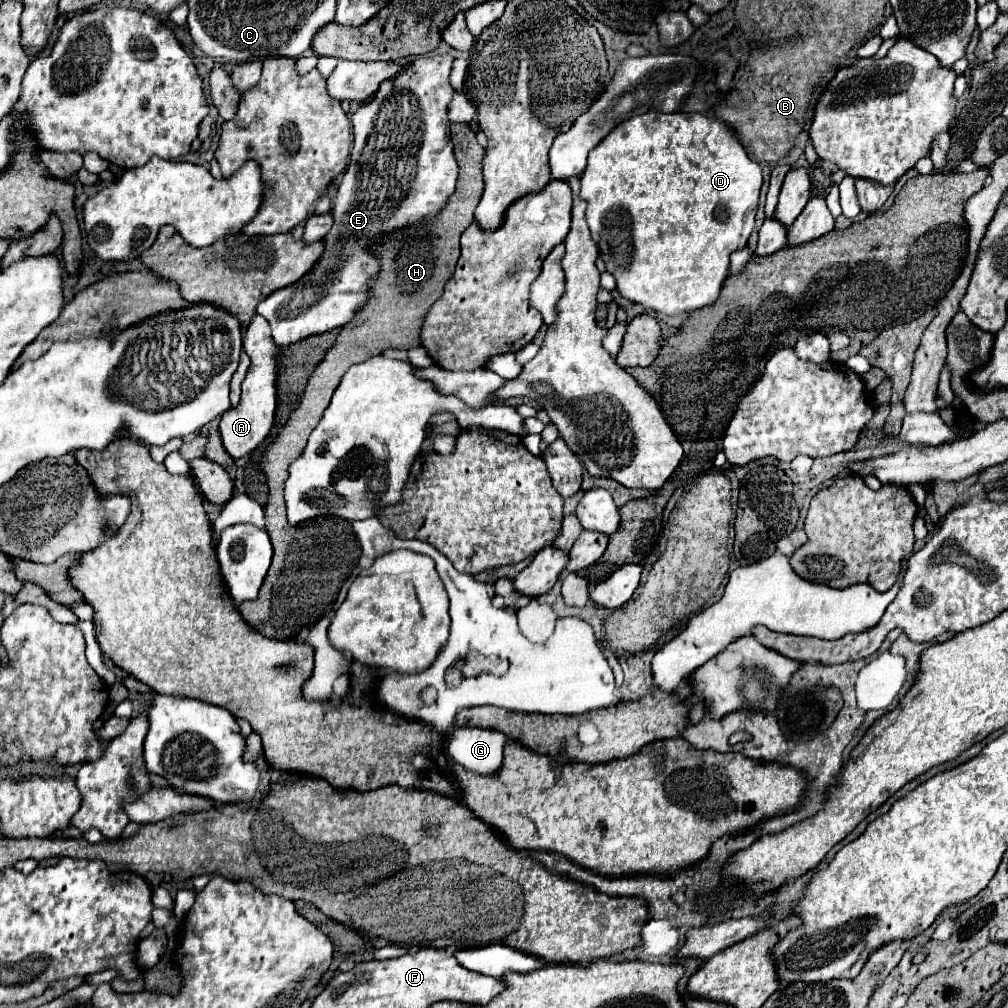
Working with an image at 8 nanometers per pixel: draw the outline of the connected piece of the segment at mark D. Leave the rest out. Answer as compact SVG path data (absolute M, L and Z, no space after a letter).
M647 111L643 115L635 115L623 123L619 123L595 149L591 149L587 171L581 175L581 199L587 201L587 225L591 231L593 241L599 247L601 259L605 261L607 271L617 279L619 293L639 303L655 313L663 315L681 315L711 305L721 291L721 285L729 271L729 255L735 249L747 245L747 239L755 227L755 215L759 205L759 191L763 185L763 173L759 163L751 161L743 145L731 135L731 129L717 119L709 119L701 113L661 113L661 111Z

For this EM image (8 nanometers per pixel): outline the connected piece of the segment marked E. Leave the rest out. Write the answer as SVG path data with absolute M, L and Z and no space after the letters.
M451 55L421 57L401 75L385 81L375 99L351 115L351 161L337 191L335 223L325 237L323 257L303 279L275 291L257 307L257 313L269 321L277 347L349 323L367 301L369 285L379 271L379 259L367 247L407 223L435 217L447 205L457 181L447 119L447 105L455 93L449 83L451 65Z

